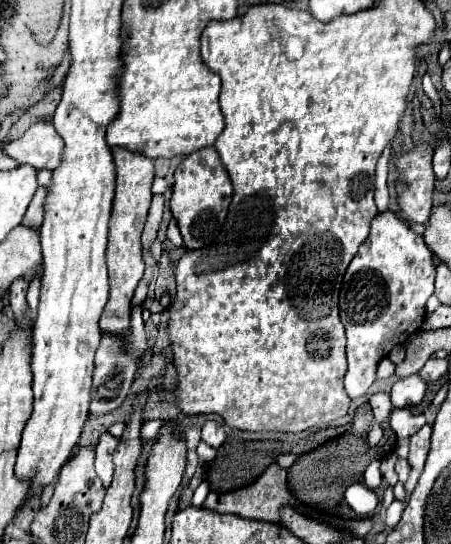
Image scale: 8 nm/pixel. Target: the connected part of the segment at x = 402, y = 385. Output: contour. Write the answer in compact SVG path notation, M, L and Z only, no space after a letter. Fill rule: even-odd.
M409 375L405 379L399 379L393 385L389 397L391 397L393 407L399 407L401 409L401 407L417 405L423 399L425 391L427 391L427 383L419 375Z

